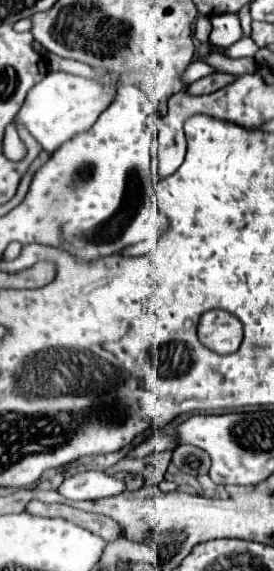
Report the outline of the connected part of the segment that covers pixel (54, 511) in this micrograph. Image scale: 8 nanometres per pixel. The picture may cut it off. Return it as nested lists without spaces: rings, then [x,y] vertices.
[[[30,501],[24,509],[30,515],[38,515],[38,517],[60,517],[60,519],[68,519],[72,523],[76,523],[78,527],[84,527],[108,541],[120,537],[120,529],[116,527],[116,523],[104,515],[94,515],[94,513],[84,513],[80,509],[68,507],[68,505],[46,505],[42,501]]]

